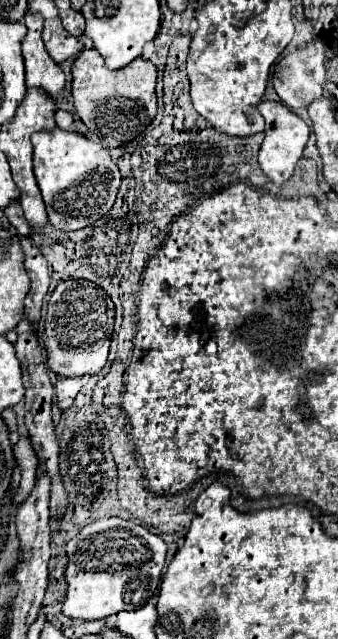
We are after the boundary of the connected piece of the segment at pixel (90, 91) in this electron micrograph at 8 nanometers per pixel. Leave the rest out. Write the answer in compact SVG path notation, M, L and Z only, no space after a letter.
M83 50L73 64L73 100L75 112L83 124L107 148L119 148L139 138L157 114L157 68L143 58L137 58L123 70L109 70L97 50Z

